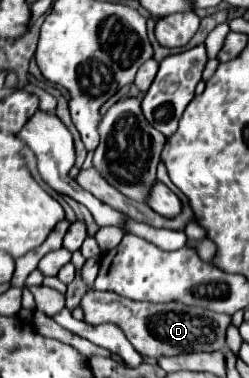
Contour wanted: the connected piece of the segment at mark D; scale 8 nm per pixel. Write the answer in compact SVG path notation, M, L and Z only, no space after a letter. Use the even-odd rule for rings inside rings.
M90 290L84 294L80 302L84 310L84 322L90 326L112 322L116 324L130 344L142 354L150 358L174 356L182 352L214 352L226 350L226 328L230 324L230 316L214 314L212 310L198 310L196 306L182 304L148 304L148 302L132 302L114 292L98 292Z

